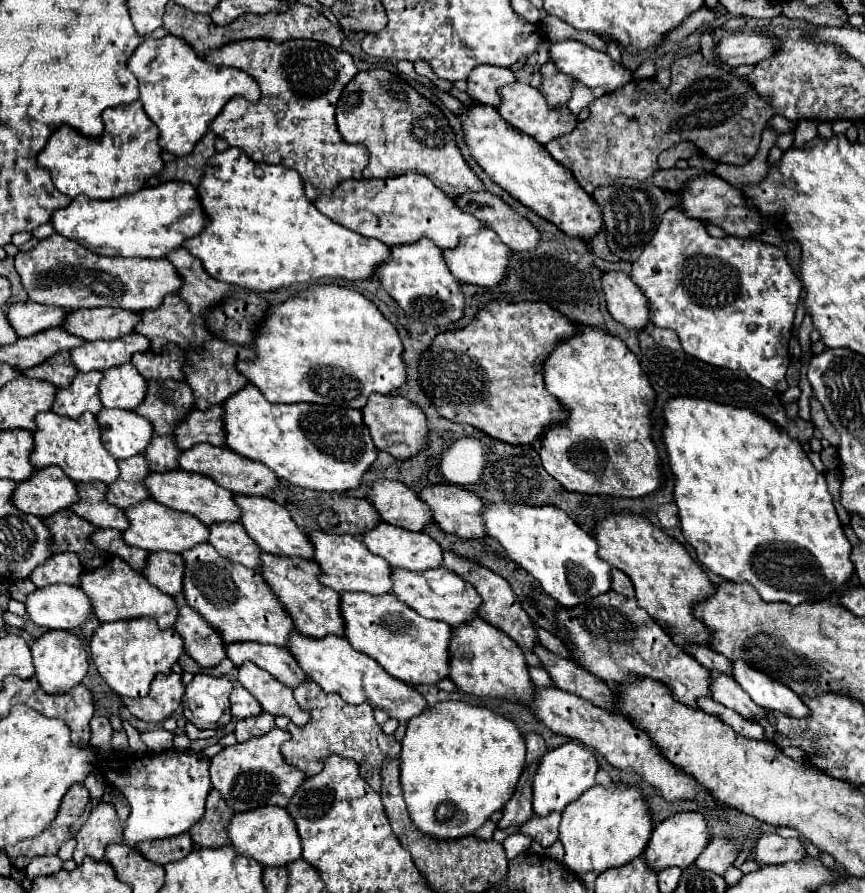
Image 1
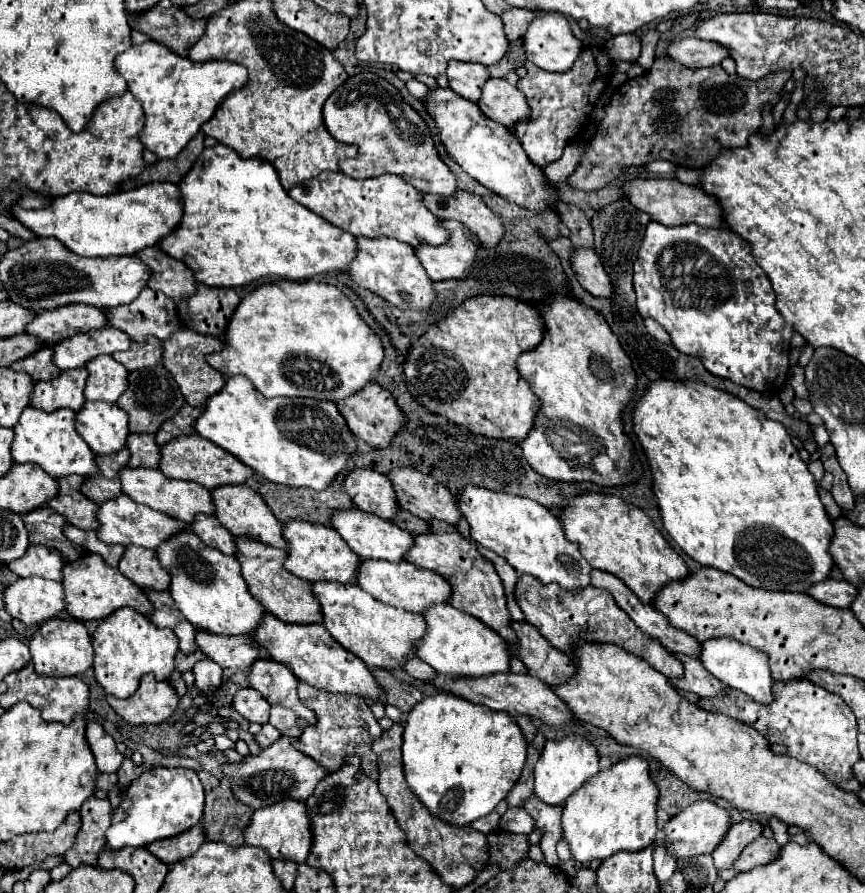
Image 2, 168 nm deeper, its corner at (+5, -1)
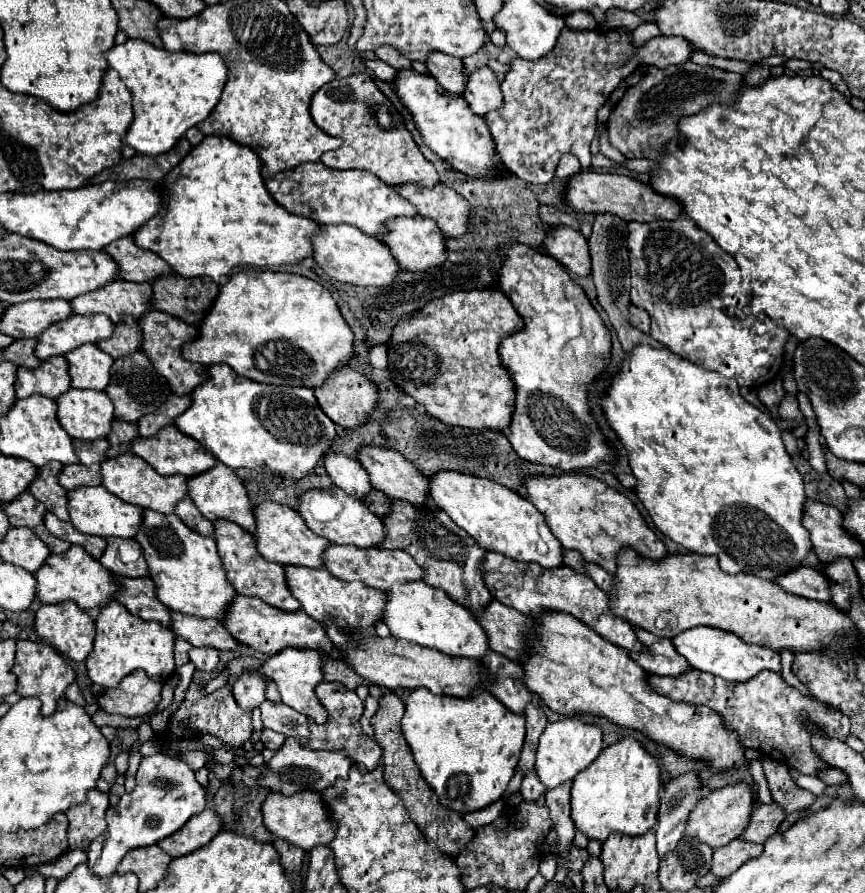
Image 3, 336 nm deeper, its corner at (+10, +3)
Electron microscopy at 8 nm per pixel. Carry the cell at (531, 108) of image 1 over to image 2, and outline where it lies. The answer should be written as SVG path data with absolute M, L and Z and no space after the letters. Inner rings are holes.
M489 79L477 105L489 119L505 127L515 127L515 123L529 119L529 105L525 95L505 79Z

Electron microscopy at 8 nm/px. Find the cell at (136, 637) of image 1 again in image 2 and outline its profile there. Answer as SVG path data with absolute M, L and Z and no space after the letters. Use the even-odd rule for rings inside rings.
M123 607L113 615L105 617L101 625L93 633L93 649L95 649L95 679L97 683L115 697L131 697L137 687L139 679L145 673L153 673L157 681L167 681L175 669L173 659L177 653L177 635L169 629L159 629L141 613Z

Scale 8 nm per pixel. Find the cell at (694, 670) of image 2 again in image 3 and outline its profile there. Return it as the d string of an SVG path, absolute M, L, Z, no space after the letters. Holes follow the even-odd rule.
M634 627L638 641L644 645L642 653L630 653L630 657L648 673L656 673L656 675L670 675L676 677L680 673L684 673L688 669L688 663L682 655L678 655L678 651L674 649L670 639L662 639L656 637L640 627Z

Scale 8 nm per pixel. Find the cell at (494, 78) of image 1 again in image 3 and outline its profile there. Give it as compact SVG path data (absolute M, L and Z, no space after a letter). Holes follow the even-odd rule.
M434 51L428 59L426 59L426 67L428 73L438 79L438 83L452 95L462 95L464 87L466 87L466 75L462 73L462 61L452 57L452 55L444 55Z

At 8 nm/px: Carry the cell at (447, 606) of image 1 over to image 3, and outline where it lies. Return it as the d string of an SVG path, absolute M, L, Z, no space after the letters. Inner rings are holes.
M328 545L324 553L324 565L326 569L342 579L342 581L362 581L368 583L368 587L388 591L394 581L418 581L424 577L424 569L404 551L388 551L372 547L372 551L364 551L362 547L340 547L340 545Z

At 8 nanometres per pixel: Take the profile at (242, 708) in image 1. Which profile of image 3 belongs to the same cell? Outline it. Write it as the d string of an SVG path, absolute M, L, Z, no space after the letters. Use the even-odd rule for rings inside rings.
M244 671L240 677L236 677L232 685L236 703L248 711L252 711L254 707L260 707L260 703L264 701L268 681L270 679L266 675L260 675L258 671Z

